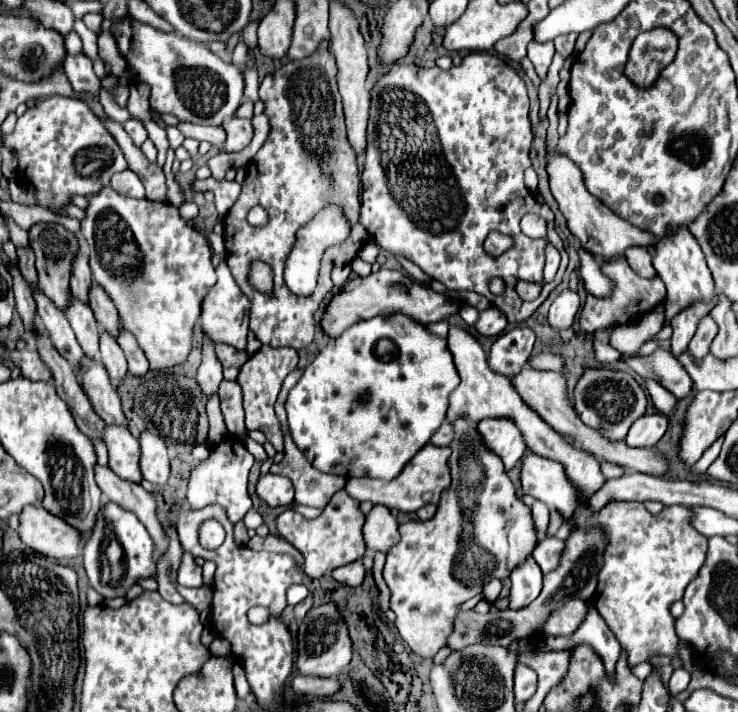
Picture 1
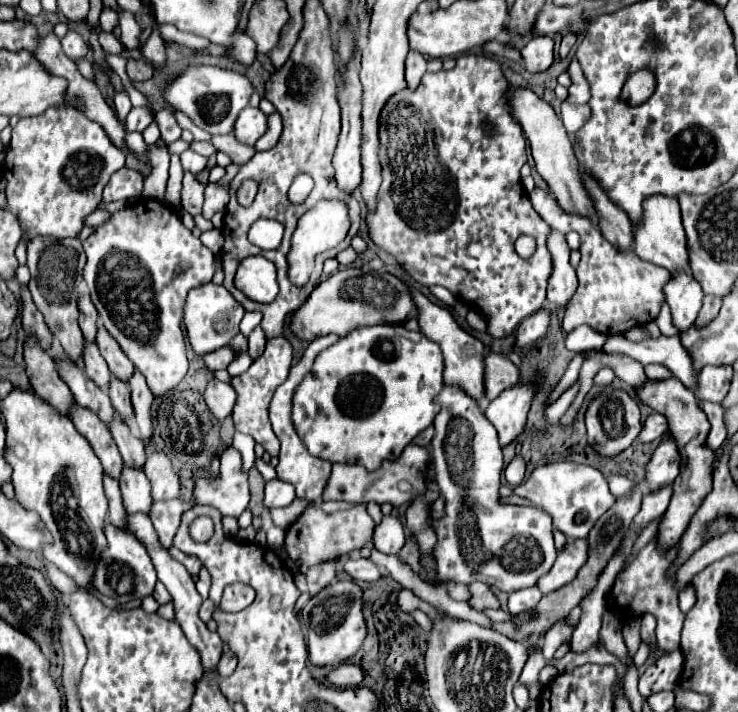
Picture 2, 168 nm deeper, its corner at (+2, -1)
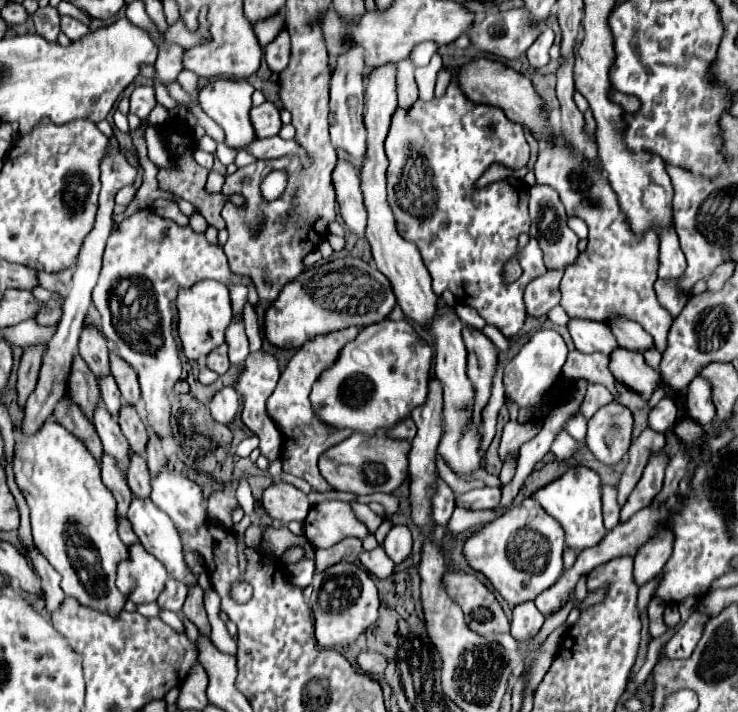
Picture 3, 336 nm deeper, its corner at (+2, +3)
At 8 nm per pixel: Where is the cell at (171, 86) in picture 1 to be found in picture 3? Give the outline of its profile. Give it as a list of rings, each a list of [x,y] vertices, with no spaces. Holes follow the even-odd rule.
[[[217,79],[207,83],[201,93],[199,93],[199,103],[201,109],[225,131],[225,143],[233,149],[245,149],[255,141],[255,127],[251,125],[249,111],[251,111],[251,95],[253,95],[253,85],[247,81],[233,81],[233,79]]]

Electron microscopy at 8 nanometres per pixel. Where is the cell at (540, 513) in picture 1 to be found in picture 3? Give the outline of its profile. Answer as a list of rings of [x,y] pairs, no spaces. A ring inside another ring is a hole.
[[[483,487],[473,489],[469,493],[461,493],[455,497],[455,505],[463,509],[493,509],[501,499],[501,489],[497,487]]]

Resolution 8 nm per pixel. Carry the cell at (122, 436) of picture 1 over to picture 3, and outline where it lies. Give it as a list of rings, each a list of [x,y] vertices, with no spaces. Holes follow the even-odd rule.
[[[133,497],[133,503],[131,503],[131,507],[129,507],[129,521],[131,521],[133,531],[135,531],[135,535],[139,537],[141,545],[143,545],[149,553],[153,553],[153,555],[165,565],[167,573],[169,573],[173,579],[185,583],[187,587],[197,585],[197,575],[193,575],[193,571],[191,571],[191,569],[187,567],[187,563],[185,563],[183,543],[181,543],[179,531],[175,529],[173,521],[171,521],[161,509],[157,509],[157,507],[151,503],[151,499],[137,499],[137,497]]]

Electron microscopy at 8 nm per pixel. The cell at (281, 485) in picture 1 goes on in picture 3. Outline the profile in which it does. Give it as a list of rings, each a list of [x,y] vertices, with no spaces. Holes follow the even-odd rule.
[[[275,481],[271,487],[267,487],[261,503],[271,519],[279,519],[285,525],[291,521],[305,521],[311,509],[307,495],[283,481]]]

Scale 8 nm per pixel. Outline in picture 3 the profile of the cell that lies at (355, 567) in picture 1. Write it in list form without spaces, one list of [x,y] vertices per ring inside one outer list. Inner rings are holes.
[[[377,547],[377,549],[373,549],[373,551],[363,551],[363,553],[359,555],[359,561],[361,561],[361,565],[363,565],[371,575],[375,575],[375,577],[379,577],[379,579],[391,577],[391,575],[393,575],[393,569],[395,569],[395,563],[387,557],[387,553],[385,553],[381,547]]]

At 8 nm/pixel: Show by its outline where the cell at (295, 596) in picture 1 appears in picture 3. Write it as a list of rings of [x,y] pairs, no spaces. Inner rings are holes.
[[[301,559],[299,563],[287,565],[287,575],[291,577],[293,585],[299,585],[301,589],[305,589],[311,583],[315,571],[315,561],[313,559]]]

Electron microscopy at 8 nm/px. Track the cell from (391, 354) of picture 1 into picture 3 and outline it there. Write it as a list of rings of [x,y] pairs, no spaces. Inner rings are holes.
[[[383,319],[375,325],[369,325],[367,329],[361,329],[355,341],[347,343],[345,349],[339,355],[339,361],[327,369],[319,381],[315,381],[311,391],[311,401],[315,407],[315,413],[321,421],[333,425],[333,427],[351,427],[355,431],[375,435],[379,429],[389,429],[397,421],[409,417],[409,413],[423,405],[427,399],[427,383],[431,377],[431,361],[433,361],[433,347],[417,333],[417,329],[407,321],[393,321]]]

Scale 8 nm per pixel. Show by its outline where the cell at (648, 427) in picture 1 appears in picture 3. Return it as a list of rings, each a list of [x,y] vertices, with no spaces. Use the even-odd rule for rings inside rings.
[[[665,397],[663,401],[659,401],[659,405],[655,409],[651,409],[649,413],[649,427],[663,433],[667,431],[671,425],[675,425],[677,419],[677,403],[671,397]]]

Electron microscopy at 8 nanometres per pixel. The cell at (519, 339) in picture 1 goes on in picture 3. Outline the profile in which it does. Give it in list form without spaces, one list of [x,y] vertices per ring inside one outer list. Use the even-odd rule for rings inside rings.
[[[547,269],[541,277],[531,281],[525,289],[525,305],[527,313],[533,317],[547,315],[549,309],[559,305],[561,293],[559,293],[559,281],[563,277],[561,269]]]

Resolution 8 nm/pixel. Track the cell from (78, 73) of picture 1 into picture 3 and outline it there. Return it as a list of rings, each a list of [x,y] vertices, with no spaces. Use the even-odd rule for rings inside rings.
[[[63,15],[63,17],[61,17],[61,31],[63,31],[71,41],[75,41],[75,39],[81,39],[81,37],[89,31],[89,27],[87,27],[85,23],[81,23],[79,19],[75,19],[75,17]]]

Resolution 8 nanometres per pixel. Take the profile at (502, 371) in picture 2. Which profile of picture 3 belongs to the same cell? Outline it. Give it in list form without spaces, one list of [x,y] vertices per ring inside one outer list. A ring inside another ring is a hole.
[[[463,327],[467,345],[467,377],[475,385],[475,402],[471,424],[481,423],[481,412],[489,401],[493,373],[497,367],[497,347],[473,327]]]

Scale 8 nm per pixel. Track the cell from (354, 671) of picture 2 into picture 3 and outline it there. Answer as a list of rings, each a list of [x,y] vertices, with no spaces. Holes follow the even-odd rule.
[[[371,651],[361,653],[359,659],[357,659],[357,663],[359,663],[359,667],[363,671],[369,671],[371,675],[381,675],[385,671],[385,667],[387,667],[387,659],[383,655],[371,653]]]

